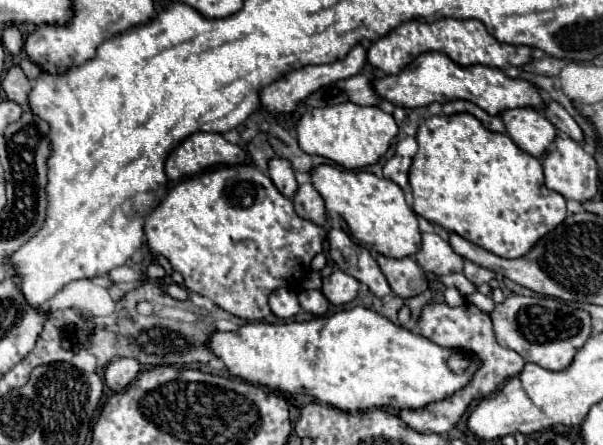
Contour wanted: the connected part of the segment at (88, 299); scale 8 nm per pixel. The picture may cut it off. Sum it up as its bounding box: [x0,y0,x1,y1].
[47,279,115,317]

